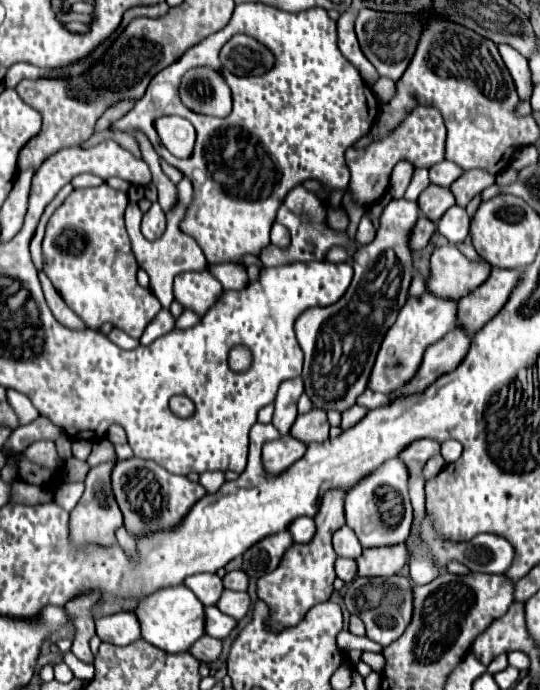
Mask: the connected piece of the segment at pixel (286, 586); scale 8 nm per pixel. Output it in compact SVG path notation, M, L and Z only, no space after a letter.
M327 490L323 494L323 502L319 502L319 514L315 514L315 538L307 544L293 544L285 550L279 566L271 572L265 574L263 578L257 580L257 596L263 600L271 614L267 618L267 630L271 632L281 632L283 628L295 626L305 612L319 604L329 600L333 592L333 580L335 580L335 550L331 546L331 536L337 528L345 524L345 514L343 514L343 500L345 500L345 490Z

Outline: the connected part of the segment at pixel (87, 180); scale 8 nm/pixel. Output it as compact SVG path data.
M79 174L71 184L73 188L89 188L89 186L99 186L103 180L95 174Z

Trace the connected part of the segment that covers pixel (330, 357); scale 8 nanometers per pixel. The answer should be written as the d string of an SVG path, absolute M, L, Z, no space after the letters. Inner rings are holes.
M391 200L381 216L381 226L371 244L359 246L353 258L353 280L339 302L327 308L309 308L295 322L295 334L305 354L303 382L315 408L347 410L367 388L367 380L383 342L383 334L407 302L411 284L409 234L419 218L417 202Z

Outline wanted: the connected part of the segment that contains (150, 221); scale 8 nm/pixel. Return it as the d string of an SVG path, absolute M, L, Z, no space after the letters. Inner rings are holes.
M155 202L141 220L141 234L147 240L157 240L165 230L165 212L161 210L161 206Z

